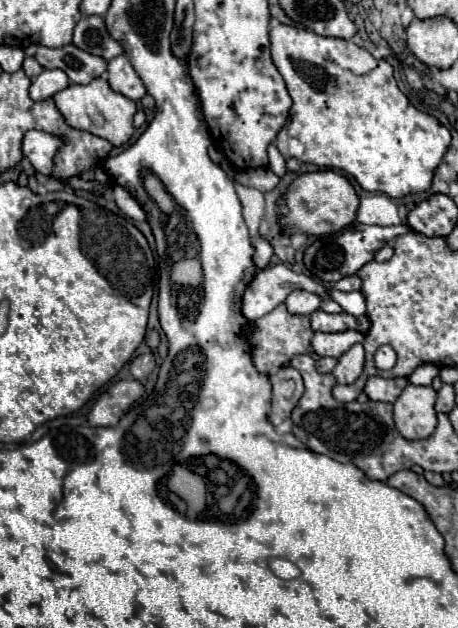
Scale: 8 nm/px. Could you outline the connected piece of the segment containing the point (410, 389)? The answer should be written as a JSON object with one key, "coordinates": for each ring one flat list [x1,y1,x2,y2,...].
{"coordinates":[[407,384,401,396,393,404,393,418,395,426,407,440,427,438,435,426,435,396,437,392,433,386,415,386]]}

